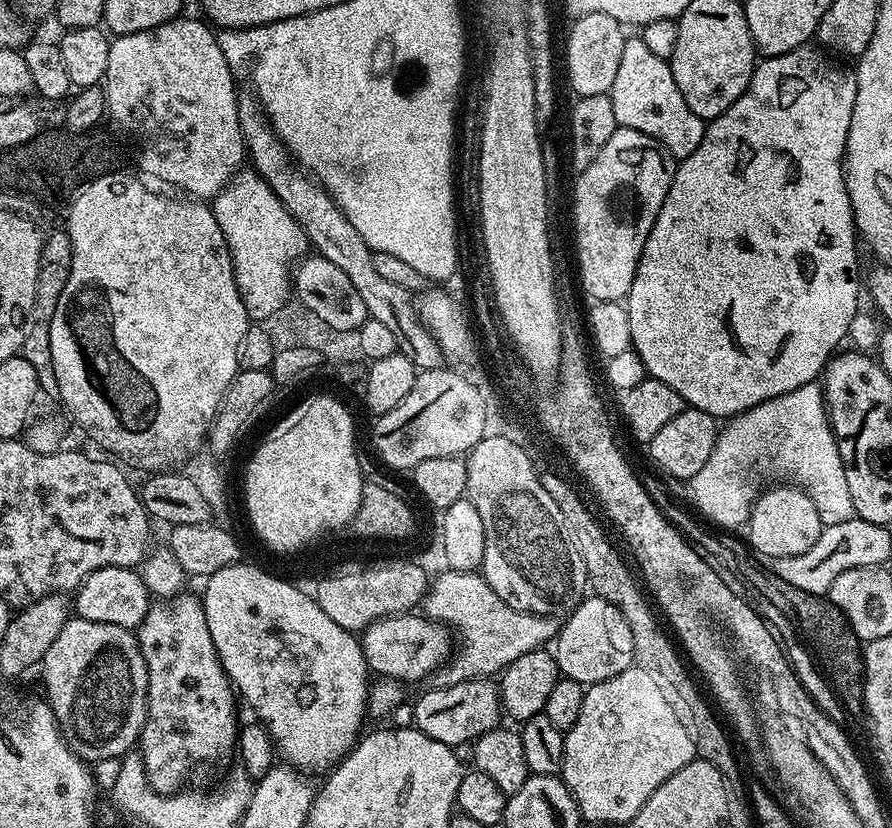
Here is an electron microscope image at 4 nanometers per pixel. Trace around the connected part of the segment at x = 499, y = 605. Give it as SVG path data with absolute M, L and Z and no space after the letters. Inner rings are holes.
M443 571L431 577L422 601L423 615L451 629L458 645L448 663L436 669L434 680L437 685L495 677L522 654L538 651L555 641L561 626L557 617L519 612L514 606L506 606L506 602L490 590L479 571Z

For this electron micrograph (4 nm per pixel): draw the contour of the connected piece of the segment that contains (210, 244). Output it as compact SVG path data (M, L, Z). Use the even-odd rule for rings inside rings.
M109 170L104 175L89 180L71 197L67 205L66 231L72 242L72 265L70 278L66 278L66 286L58 298L58 306L50 322L50 358L54 358L54 378L58 378L58 400L68 407L69 414L88 431L89 438L96 446L113 457L121 456L116 458L125 465L133 464L134 467L141 468L144 474L155 474L175 469L183 460L190 459L199 450L200 444L202 448L216 418L216 411L220 409L226 390L240 368L238 342L242 342L242 334L246 334L250 326L250 317L238 294L226 238L211 207L192 198L171 200L168 196L159 196L143 184L143 179L140 180L135 180L124 172Z

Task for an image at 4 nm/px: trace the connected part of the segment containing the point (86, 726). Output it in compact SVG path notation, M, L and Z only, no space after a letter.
M69 618L58 633L58 638L54 638L50 650L46 650L43 668L44 684L48 687L46 696L60 724L60 732L81 760L115 761L131 749L128 748L131 744L133 747L139 741L148 705L148 671L140 641L133 629L106 622Z

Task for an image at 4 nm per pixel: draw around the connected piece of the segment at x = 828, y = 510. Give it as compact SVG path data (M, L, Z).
M819 383L803 384L798 390L790 390L778 398L770 398L750 410L731 417L719 429L716 445L710 452L709 461L702 470L686 481L688 496L692 504L708 520L713 520L720 530L736 530L734 528L747 525L752 514L752 505L761 491L763 480L768 482L787 482L801 488L814 502L814 510L818 510L821 525L827 526L853 519L854 513L850 502L850 482L846 482L846 470L842 466L842 458L838 454L836 439L832 433L832 425L828 422L828 410L824 406L824 390Z

